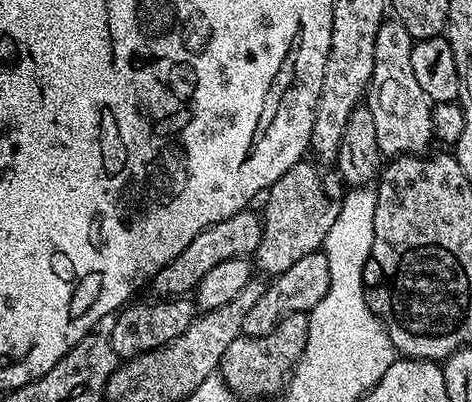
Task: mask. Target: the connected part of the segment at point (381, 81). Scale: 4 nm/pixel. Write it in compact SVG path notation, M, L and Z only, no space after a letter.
M387 19L376 30L372 66L374 73L367 88L366 107L375 119L376 146L385 157L425 153L434 135L432 101L422 90L412 70L412 52L416 41L397 19Z

